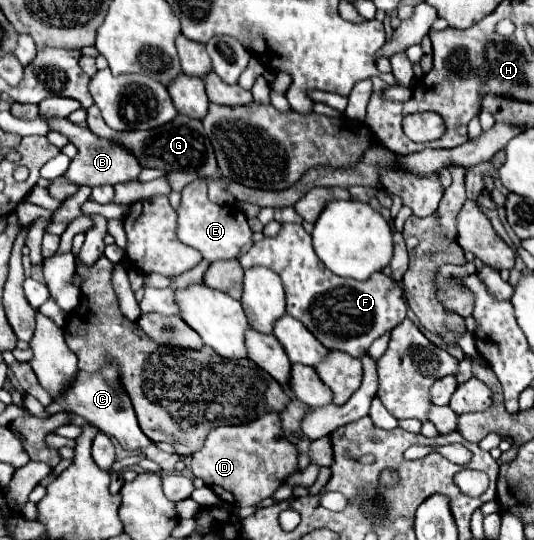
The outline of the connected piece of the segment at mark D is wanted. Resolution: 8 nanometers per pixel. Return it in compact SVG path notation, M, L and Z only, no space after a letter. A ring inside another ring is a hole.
M264 413L256 421L244 425L222 425L208 433L204 451L192 455L192 473L202 479L222 501L234 507L254 507L282 485L282 481L298 471L294 447L282 435L278 413Z

